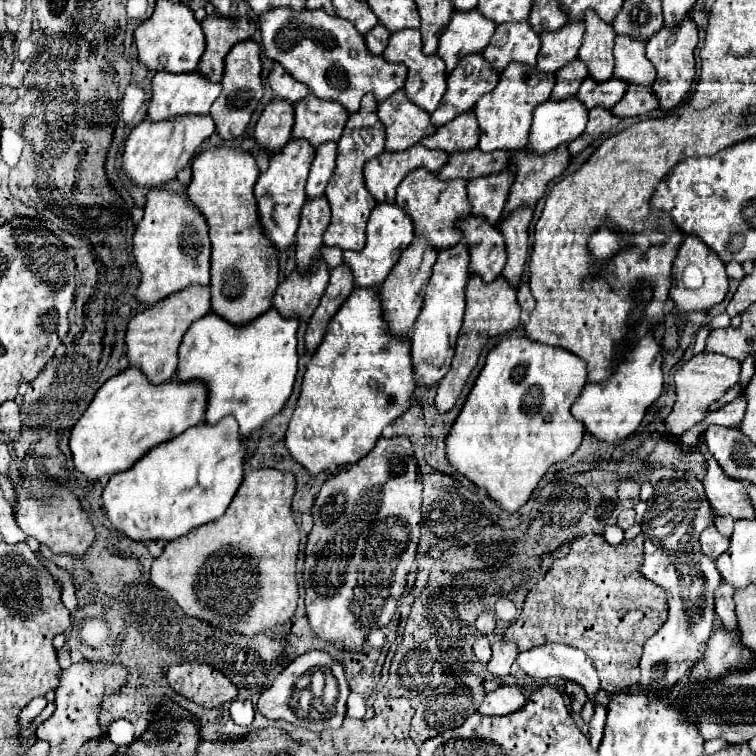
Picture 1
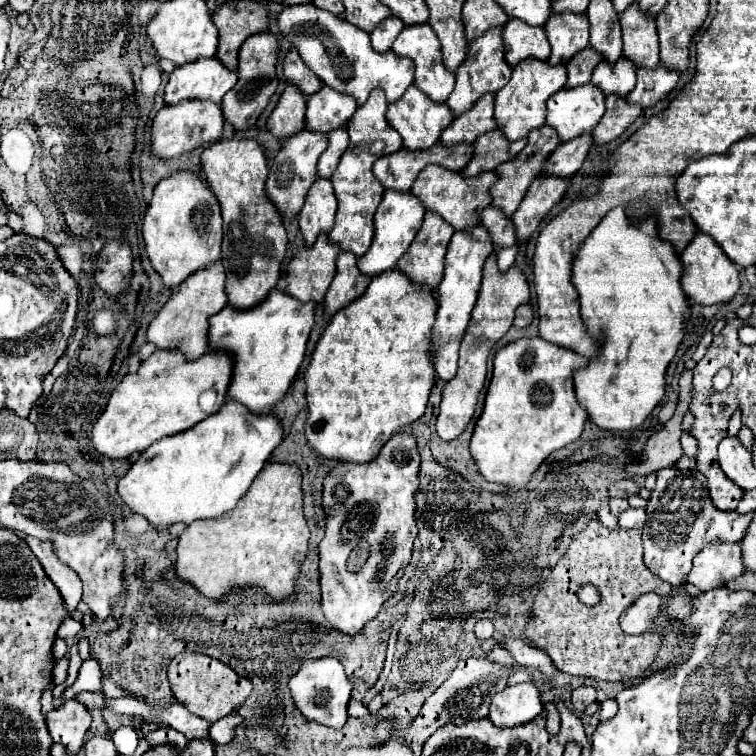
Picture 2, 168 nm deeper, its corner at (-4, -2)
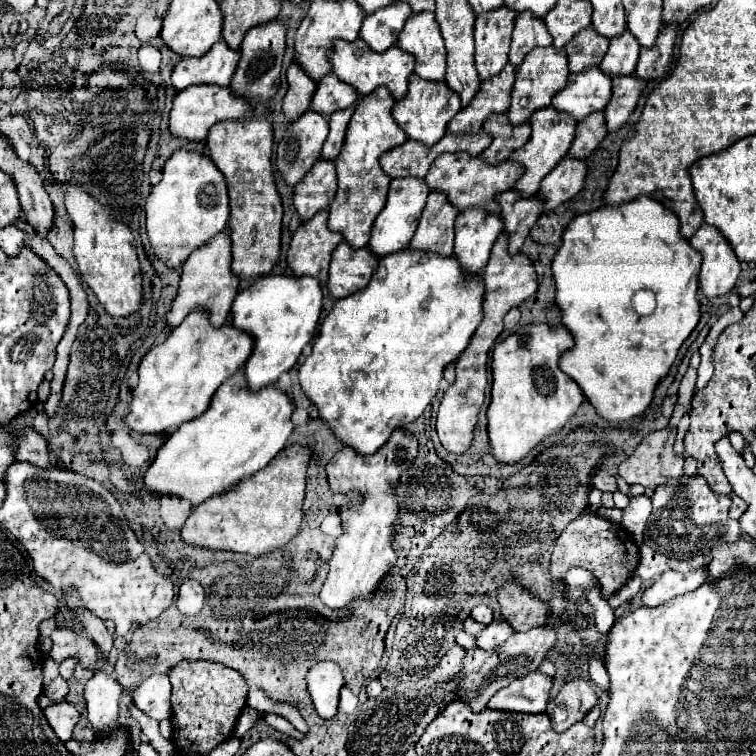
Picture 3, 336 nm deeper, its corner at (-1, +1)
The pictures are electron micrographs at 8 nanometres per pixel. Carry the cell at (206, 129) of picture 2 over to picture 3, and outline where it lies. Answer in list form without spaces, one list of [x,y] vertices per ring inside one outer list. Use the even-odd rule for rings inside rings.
[[[191,85],[183,91],[179,91],[173,99],[173,109],[171,109],[171,119],[169,119],[169,127],[171,133],[181,137],[181,139],[189,139],[189,141],[203,141],[207,139],[209,129],[223,121],[223,119],[239,119],[243,115],[247,115],[249,111],[253,111],[253,105],[249,101],[245,101],[243,97],[239,99],[231,87],[215,87],[215,85]]]

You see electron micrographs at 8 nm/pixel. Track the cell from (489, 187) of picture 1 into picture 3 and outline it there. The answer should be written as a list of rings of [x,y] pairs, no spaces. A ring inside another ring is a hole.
[[[553,105],[543,107],[541,111],[535,111],[535,115],[531,115],[529,123],[531,123],[531,129],[533,129],[531,139],[521,149],[511,153],[511,161],[525,163],[525,175],[515,183],[515,189],[519,189],[523,197],[535,195],[541,187],[543,177],[567,155],[567,151],[571,147],[571,141],[575,137],[575,127],[577,127],[575,117],[565,115],[563,111],[557,111]]]

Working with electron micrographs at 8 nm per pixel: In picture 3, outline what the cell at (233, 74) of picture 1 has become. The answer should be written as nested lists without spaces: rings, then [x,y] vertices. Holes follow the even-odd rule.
[[[277,19],[257,25],[247,31],[247,35],[241,43],[241,61],[237,65],[235,75],[231,77],[231,89],[237,95],[245,97],[251,103],[263,103],[277,93],[281,61],[283,61],[283,53],[285,53],[285,35],[287,35],[287,27]]]

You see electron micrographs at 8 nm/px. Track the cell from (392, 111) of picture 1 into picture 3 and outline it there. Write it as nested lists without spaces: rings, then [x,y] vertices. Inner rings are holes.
[[[413,73],[409,77],[409,93],[393,107],[393,119],[407,133],[409,139],[425,145],[435,145],[447,133],[447,123],[459,113],[459,109],[461,99],[453,89],[447,87],[445,81],[427,81]]]

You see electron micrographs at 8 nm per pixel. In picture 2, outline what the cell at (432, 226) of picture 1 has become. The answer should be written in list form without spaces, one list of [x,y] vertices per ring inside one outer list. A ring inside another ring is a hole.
[[[426,166],[418,178],[412,184],[412,194],[424,204],[426,210],[436,212],[438,216],[442,216],[456,232],[458,230],[470,230],[474,226],[478,226],[478,214],[476,210],[484,210],[486,206],[490,206],[490,186],[492,182],[496,182],[496,174],[494,172],[482,172],[474,178],[462,178],[458,172],[450,172],[442,166]]]

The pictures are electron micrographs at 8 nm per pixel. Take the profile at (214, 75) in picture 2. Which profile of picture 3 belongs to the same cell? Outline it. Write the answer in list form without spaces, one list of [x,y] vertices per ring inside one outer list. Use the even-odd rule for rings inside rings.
[[[223,39],[217,41],[209,53],[201,57],[183,57],[171,75],[175,89],[185,89],[197,83],[213,83],[213,85],[229,85],[241,55],[231,49]]]

